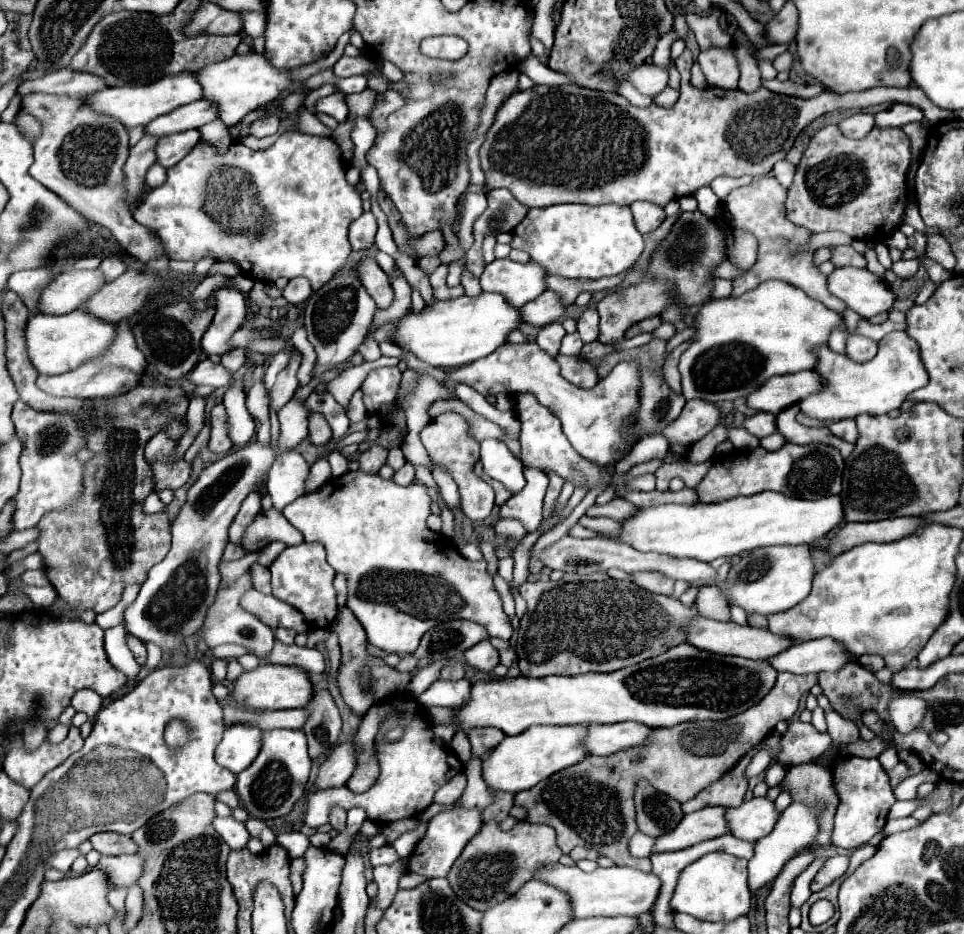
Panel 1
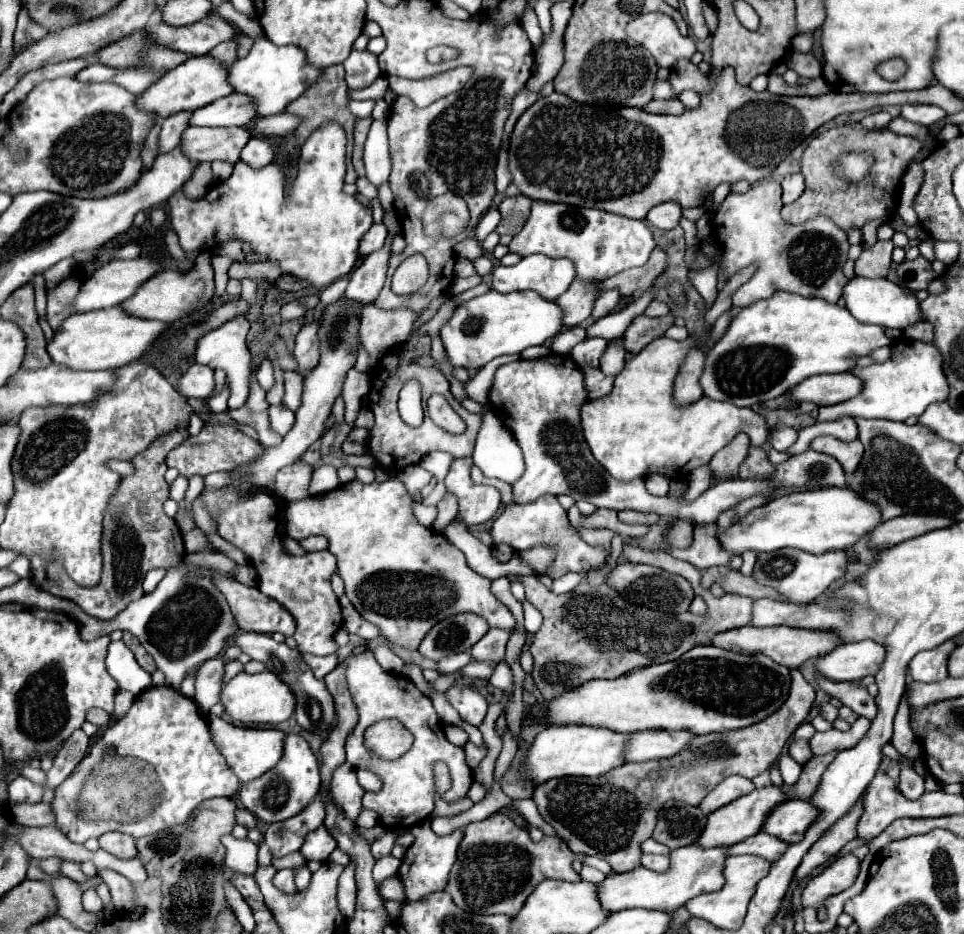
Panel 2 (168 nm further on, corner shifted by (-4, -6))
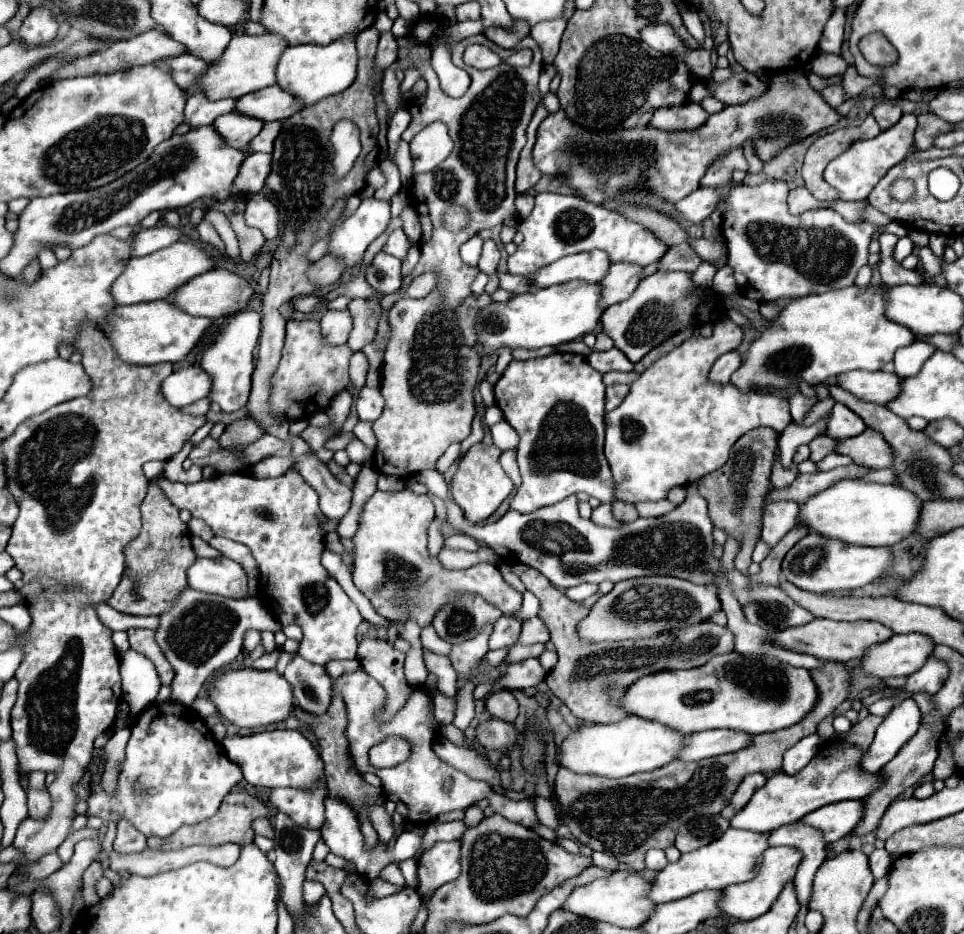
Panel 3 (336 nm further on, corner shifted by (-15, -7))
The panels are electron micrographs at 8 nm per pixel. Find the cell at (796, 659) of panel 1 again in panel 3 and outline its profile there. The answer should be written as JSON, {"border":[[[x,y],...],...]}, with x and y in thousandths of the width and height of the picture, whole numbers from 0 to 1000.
{"border":[[[927,680],[919,688],[902,693],[894,703],[894,714],[898,721],[913,727],[946,723],[963,708],[967,697],[969,688],[967,684],[963,684],[963,680]]]}

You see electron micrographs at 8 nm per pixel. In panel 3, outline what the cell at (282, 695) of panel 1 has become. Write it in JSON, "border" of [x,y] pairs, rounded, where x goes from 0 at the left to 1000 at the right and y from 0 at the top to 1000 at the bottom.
{"border":[[[234,716],[228,718],[222,729],[216,733],[214,744],[224,755],[230,770],[239,772],[245,778],[263,781],[280,774],[295,772],[305,761],[305,744],[301,731],[286,718],[268,718],[268,716]]]}

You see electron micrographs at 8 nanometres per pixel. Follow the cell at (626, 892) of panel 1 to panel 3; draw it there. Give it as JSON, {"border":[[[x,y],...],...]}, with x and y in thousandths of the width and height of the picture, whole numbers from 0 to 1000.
{"border":[[[757,885],[741,903],[726,907],[718,913],[710,913],[701,924],[695,924],[678,939],[678,950],[674,963],[680,967],[691,967],[720,958],[730,952],[751,952],[761,945],[772,945],[782,941],[788,933],[790,913],[797,909],[797,894],[784,894],[784,890],[768,890]]]}

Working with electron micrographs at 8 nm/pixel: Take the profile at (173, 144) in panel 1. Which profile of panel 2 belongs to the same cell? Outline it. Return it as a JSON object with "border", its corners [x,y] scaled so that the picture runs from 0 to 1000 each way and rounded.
{"border":[[[198,135],[188,146],[188,163],[202,173],[235,171],[244,176],[260,143],[254,137],[206,137]]]}

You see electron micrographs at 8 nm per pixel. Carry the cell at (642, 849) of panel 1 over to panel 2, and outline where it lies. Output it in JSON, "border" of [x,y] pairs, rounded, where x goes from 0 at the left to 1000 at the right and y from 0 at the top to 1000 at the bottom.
{"border":[[[673,897],[673,899],[669,899],[665,904],[665,912],[667,914],[694,914],[694,908],[688,906],[688,904],[684,904],[684,901],[679,901],[677,897]]]}

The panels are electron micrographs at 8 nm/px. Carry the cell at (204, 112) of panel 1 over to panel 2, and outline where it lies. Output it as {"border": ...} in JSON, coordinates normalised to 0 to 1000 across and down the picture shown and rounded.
{"border":[[[238,101],[219,109],[217,113],[211,113],[209,118],[200,118],[196,135],[254,135],[260,126],[265,126],[265,120],[258,111],[260,109],[256,103]]]}

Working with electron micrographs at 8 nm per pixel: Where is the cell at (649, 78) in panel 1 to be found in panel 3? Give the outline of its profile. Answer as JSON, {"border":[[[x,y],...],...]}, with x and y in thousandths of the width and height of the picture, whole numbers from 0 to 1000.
{"border":[[[776,76],[759,80],[753,89],[743,89],[741,85],[734,85],[732,89],[734,89],[739,102],[753,112],[768,112],[768,110],[774,110],[776,106],[784,106],[786,102],[793,102],[793,97],[797,97],[797,91]]]}

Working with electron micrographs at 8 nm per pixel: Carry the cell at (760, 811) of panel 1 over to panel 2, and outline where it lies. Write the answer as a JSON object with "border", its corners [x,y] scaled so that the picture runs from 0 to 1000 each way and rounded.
{"border":[[[816,857],[800,867],[794,876],[789,891],[802,893],[818,904],[829,901],[839,887],[839,882],[848,876],[848,867],[833,857]]]}

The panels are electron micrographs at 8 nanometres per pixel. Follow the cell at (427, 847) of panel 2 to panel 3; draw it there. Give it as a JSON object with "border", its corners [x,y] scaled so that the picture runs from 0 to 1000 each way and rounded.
{"border":[[[452,903],[434,922],[436,937],[436,958],[452,954],[456,948],[473,941],[477,937],[477,903]]]}

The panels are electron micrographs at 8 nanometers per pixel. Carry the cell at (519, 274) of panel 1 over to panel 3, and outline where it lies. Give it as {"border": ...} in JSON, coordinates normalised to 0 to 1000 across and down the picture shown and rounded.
{"border":[[[610,269],[610,271],[589,273],[589,275],[575,279],[573,284],[560,288],[558,292],[554,292],[552,303],[556,309],[589,303],[593,299],[620,303],[622,299],[627,299],[633,284],[635,282],[631,282],[631,273],[627,273],[627,269]]]}

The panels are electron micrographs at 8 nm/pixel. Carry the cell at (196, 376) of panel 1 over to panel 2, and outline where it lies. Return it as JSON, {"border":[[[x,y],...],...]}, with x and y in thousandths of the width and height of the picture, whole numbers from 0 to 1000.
{"border":[[[200,390],[186,407],[186,420],[192,426],[217,426],[221,418],[223,418],[223,405],[217,392]]]}

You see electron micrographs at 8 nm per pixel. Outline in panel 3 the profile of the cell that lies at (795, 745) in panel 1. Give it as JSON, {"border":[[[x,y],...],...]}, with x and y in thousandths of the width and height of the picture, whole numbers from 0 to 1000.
{"border":[[[900,766],[896,772],[888,774],[878,787],[876,787],[876,796],[884,796],[884,798],[890,798],[890,800],[902,800],[905,798],[905,791],[907,791],[907,785],[909,785],[909,778],[915,774],[917,768],[909,768],[909,766]]]}

